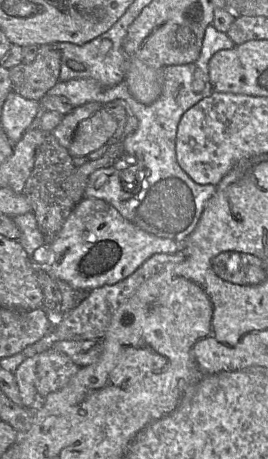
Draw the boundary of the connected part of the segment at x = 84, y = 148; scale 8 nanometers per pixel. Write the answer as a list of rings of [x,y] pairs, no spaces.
[[[101,107],[81,121],[73,135],[68,151],[72,157],[88,156],[108,143],[118,128],[118,121]]]

